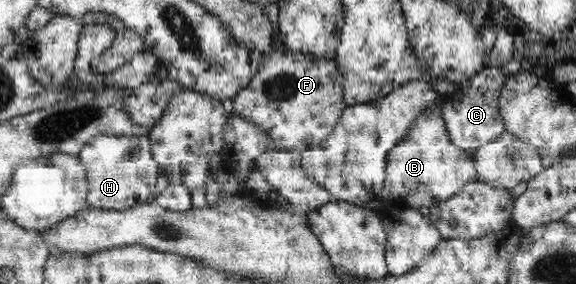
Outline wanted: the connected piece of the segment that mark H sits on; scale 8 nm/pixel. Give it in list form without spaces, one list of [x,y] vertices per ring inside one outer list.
[[[99,134],[82,148],[79,160],[86,169],[88,206],[98,209],[124,210],[146,204],[156,188],[158,163],[152,155],[150,137]]]

